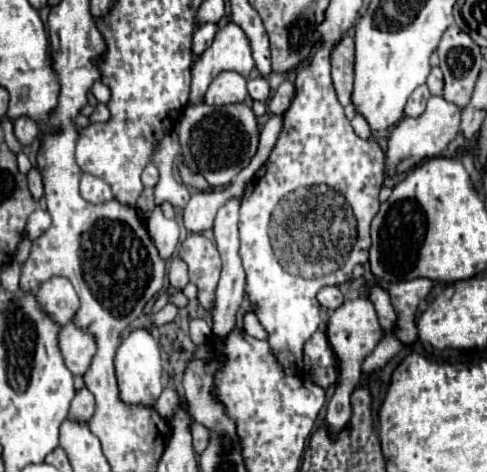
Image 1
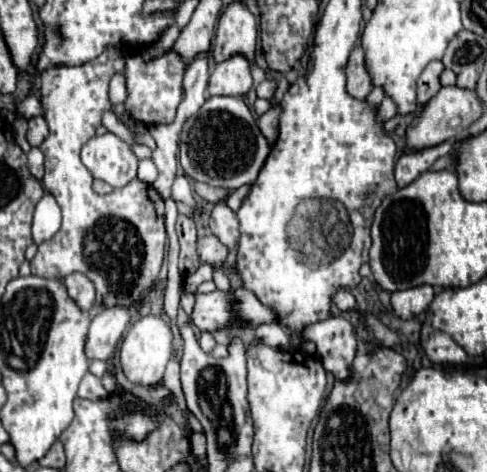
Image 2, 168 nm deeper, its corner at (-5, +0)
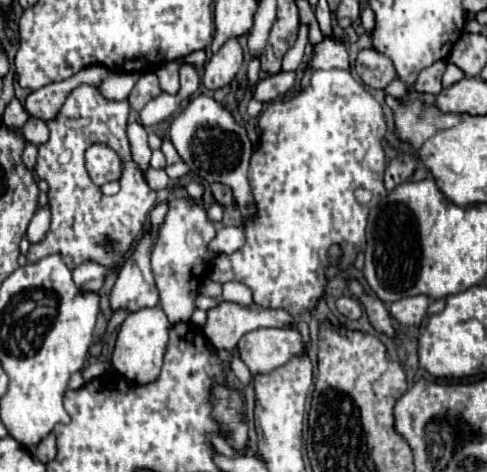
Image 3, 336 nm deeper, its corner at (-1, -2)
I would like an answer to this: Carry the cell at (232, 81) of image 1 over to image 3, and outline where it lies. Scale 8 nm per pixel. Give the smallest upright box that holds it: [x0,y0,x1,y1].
[203,38,245,90]

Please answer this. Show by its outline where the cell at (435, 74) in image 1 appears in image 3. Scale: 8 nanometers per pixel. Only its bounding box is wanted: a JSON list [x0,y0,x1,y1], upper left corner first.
[443,64,465,88]

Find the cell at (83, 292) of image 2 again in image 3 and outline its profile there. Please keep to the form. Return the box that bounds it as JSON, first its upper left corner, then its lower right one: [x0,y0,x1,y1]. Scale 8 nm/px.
[73,262,107,292]

